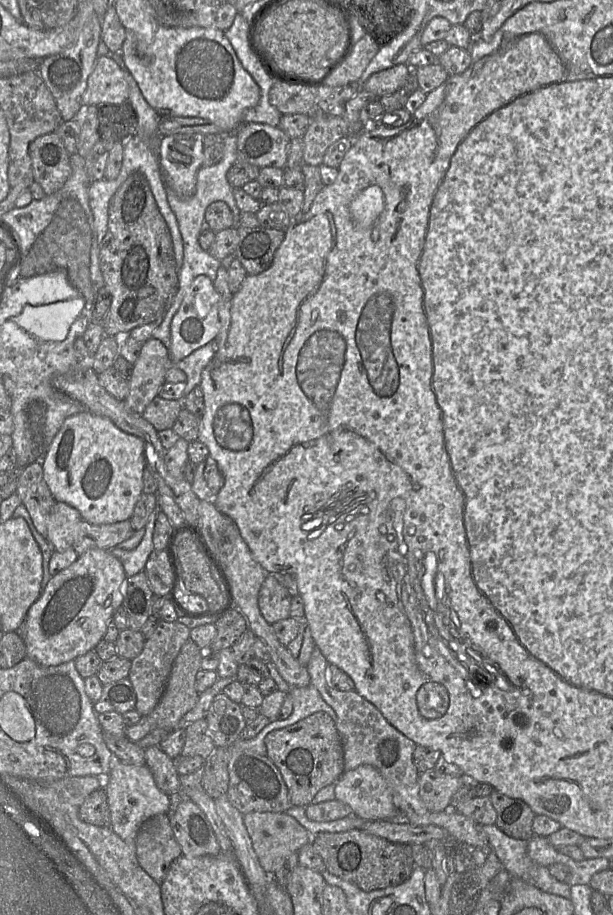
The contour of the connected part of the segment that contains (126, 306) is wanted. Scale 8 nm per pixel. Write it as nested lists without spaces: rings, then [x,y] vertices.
[[[143,172],[131,173],[112,196],[108,230],[99,247],[104,288],[111,294],[110,308],[101,322],[104,337],[121,340],[134,328],[167,311],[179,290],[170,230]]]

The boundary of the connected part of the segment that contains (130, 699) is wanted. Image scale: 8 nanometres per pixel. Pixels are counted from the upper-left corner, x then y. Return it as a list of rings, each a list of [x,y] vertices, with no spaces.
[[[128,678],[103,685],[102,695],[94,703],[97,714],[118,712],[121,715],[135,710],[136,693]]]

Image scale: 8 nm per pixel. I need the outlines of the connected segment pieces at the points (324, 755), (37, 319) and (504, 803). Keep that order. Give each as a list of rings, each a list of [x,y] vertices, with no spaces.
[[[316,712],[290,726],[274,730],[265,738],[267,757],[279,769],[293,806],[307,807],[324,787],[334,784],[344,772],[343,746],[335,721],[325,712]]]
[[[81,293],[75,298],[45,305],[26,304],[15,318],[15,323],[39,341],[61,342],[67,337],[71,325],[84,306],[85,300]]]
[[[493,789],[489,795],[496,810],[496,825],[507,836],[528,841],[534,836],[535,813],[521,799],[511,798]]]

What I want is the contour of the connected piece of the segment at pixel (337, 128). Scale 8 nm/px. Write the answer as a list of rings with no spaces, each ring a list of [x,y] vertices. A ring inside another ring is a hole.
[[[317,112],[310,116],[310,124],[303,136],[303,161],[312,166],[320,166],[330,145],[348,136],[348,127],[342,116]]]

